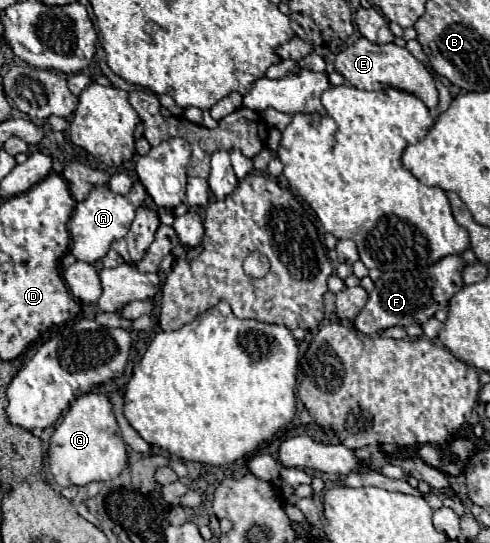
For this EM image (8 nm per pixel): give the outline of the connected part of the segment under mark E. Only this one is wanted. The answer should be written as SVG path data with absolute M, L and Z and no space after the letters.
M366 38L356 40L352 46L348 46L346 50L342 50L336 56L336 72L340 72L352 86L356 86L360 90L370 90L370 88L374 88L376 82L380 82L380 84L394 86L398 90L416 94L430 110L436 110L436 106L438 106L438 90L436 90L434 76L406 48L400 48L394 42L378 46L378 44L368 42Z

